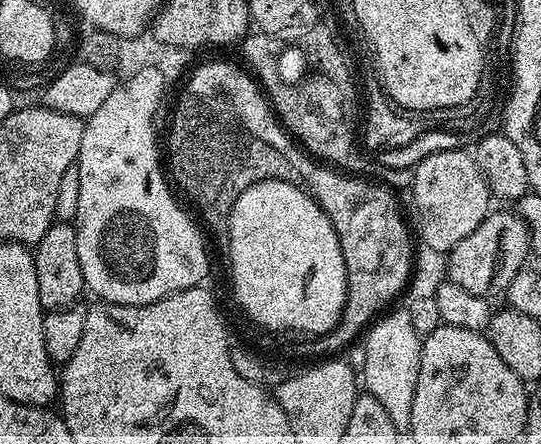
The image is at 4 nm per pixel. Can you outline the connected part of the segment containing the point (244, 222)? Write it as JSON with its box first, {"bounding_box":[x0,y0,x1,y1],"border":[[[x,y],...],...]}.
{"bounding_box":[225,179,347,337],"border":[[[280,179],[254,183],[237,197],[225,231],[231,234],[227,243],[231,250],[231,283],[253,322],[271,331],[308,331],[311,337],[332,331],[339,324],[347,296],[341,245],[329,217],[302,189]]]}

